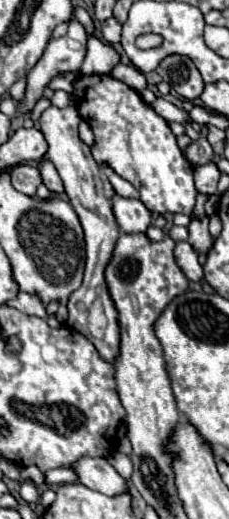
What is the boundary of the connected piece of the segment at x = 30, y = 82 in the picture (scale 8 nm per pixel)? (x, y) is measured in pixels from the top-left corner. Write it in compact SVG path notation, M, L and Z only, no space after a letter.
M71 19L67 35L59 39L49 39L43 57L37 61L31 73L27 73L27 89L25 97L17 103L17 113L21 115L33 113L33 107L43 97L43 91L57 75L81 69L85 51L87 51L87 33L81 23Z

